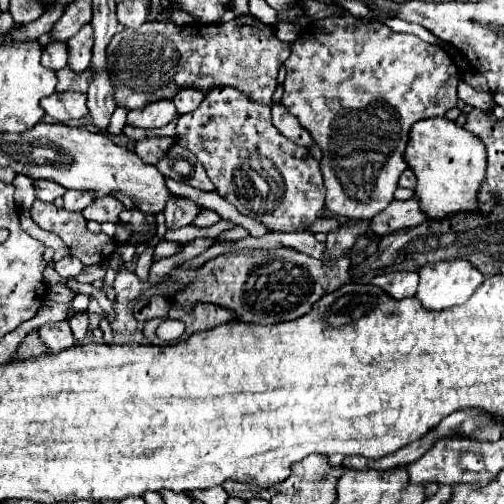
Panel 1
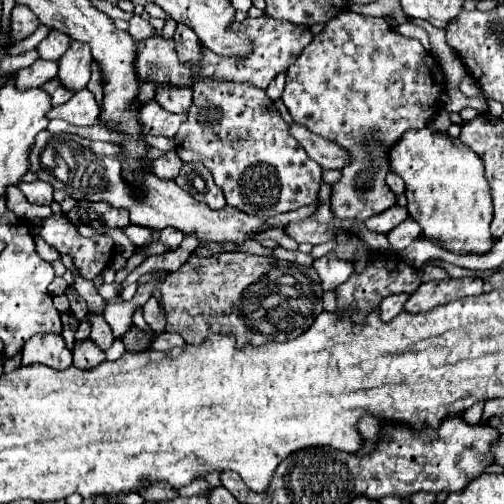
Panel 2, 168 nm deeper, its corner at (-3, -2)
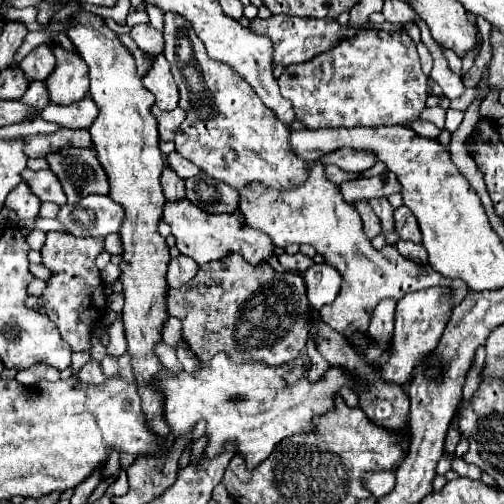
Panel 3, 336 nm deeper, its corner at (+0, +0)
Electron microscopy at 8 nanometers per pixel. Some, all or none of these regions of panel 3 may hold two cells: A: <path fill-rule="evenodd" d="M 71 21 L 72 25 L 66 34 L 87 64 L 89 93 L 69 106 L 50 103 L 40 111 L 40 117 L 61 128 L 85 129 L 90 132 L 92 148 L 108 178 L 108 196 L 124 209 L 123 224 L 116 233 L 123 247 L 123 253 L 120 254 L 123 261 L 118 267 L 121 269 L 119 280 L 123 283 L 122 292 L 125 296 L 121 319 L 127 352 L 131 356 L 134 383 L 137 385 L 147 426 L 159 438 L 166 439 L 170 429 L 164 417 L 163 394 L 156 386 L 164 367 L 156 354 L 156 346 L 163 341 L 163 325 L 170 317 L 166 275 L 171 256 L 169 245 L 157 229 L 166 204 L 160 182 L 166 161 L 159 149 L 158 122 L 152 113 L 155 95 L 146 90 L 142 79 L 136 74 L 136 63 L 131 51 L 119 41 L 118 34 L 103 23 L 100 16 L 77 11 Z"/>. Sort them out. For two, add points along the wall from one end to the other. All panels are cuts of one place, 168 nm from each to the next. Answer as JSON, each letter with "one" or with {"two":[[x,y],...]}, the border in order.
{"A":{"two":[[89,95],[96,105],[98,113],[88,130]]}}

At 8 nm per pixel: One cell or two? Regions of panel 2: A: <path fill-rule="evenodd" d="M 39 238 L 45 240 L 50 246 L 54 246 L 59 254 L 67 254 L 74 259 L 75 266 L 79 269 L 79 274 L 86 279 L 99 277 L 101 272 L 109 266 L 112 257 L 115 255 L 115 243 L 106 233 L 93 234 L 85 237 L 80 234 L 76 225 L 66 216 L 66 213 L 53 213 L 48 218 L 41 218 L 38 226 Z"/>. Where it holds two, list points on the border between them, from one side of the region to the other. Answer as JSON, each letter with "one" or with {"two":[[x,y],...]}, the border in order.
{"A":"one"}

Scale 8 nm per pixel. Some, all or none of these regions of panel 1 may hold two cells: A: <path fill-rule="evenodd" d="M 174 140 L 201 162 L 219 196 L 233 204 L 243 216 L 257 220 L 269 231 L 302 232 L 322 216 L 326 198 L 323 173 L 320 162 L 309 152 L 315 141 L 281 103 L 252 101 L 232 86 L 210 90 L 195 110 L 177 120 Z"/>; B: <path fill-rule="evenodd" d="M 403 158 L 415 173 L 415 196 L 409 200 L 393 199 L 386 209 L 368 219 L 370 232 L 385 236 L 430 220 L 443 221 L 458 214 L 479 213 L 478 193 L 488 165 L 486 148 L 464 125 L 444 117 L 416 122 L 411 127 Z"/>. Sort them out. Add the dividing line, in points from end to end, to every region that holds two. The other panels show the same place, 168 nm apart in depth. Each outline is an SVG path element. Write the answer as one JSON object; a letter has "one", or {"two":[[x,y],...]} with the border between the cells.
{"A":{"two":[[271,104],[271,121],[274,127],[292,141],[308,149]]},"B":{"two":[[414,196],[418,201],[418,208],[428,220]]}}

